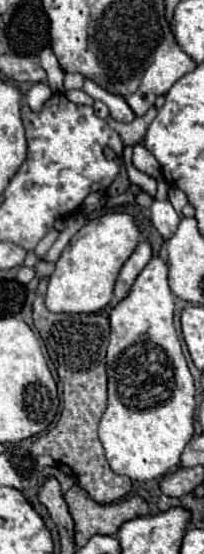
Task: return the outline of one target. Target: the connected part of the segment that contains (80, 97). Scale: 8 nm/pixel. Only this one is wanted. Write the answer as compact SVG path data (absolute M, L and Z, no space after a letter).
M73 89L73 91L67 91L65 93L67 99L71 99L73 103L79 103L79 105L93 105L93 99L85 93L85 91L79 91L79 89Z

